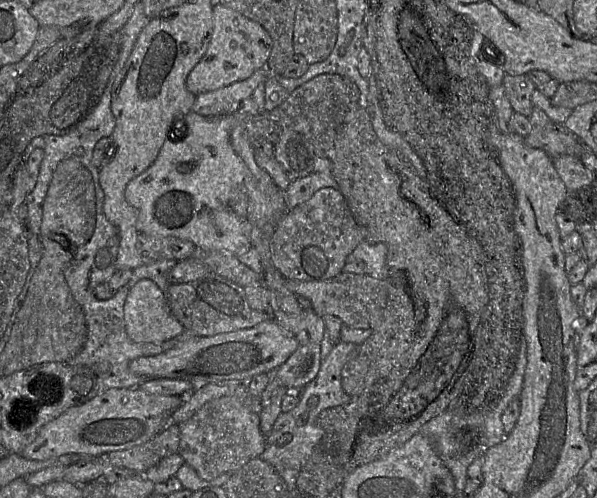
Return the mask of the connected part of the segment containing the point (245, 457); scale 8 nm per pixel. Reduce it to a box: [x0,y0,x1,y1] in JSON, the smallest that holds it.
[178,396,267,481]

